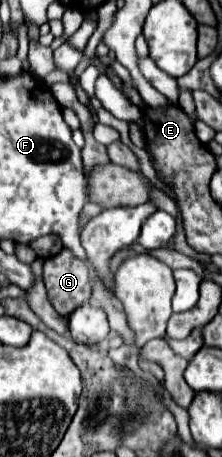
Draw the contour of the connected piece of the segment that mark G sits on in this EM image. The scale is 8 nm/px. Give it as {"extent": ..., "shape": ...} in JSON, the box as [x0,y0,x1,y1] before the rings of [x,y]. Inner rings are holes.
{"extent":[43,248,91,316],"shape":[[[63,248],[57,256],[45,260],[43,280],[49,300],[61,316],[71,314],[75,306],[91,298],[89,268],[67,248]]]}

